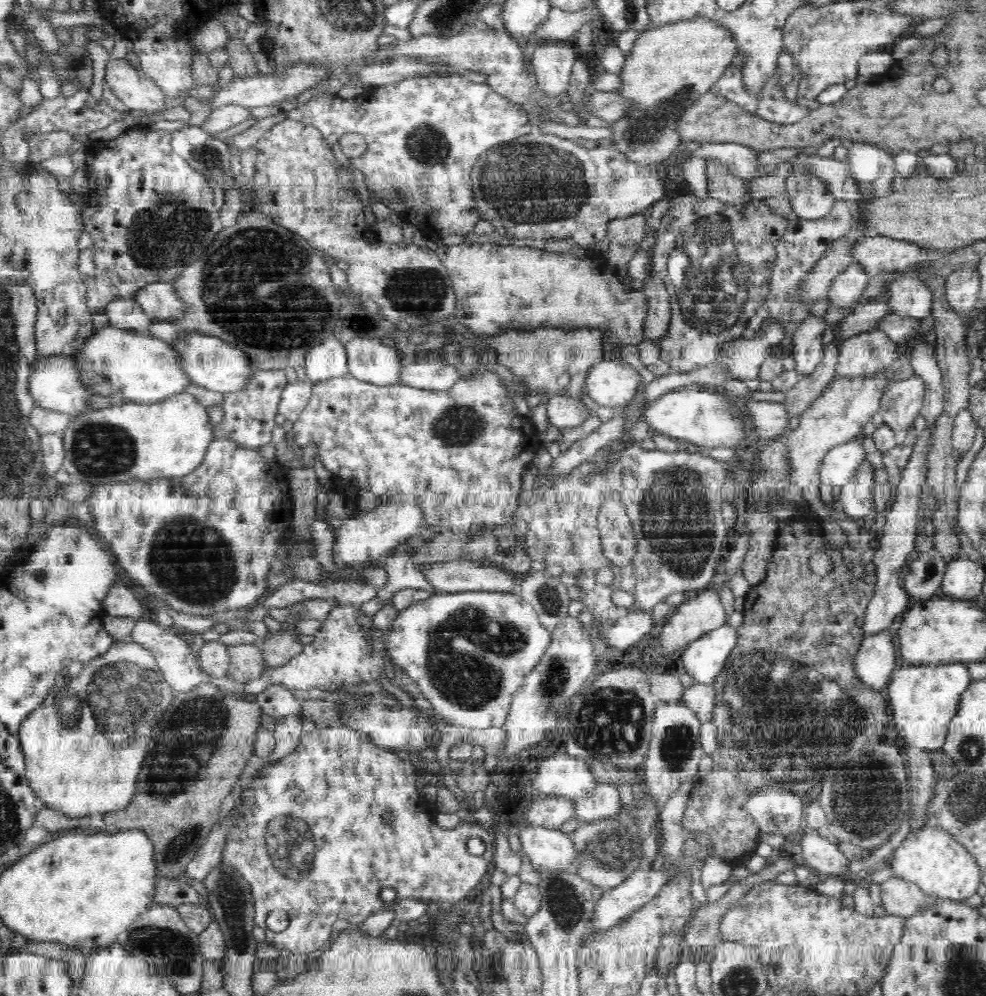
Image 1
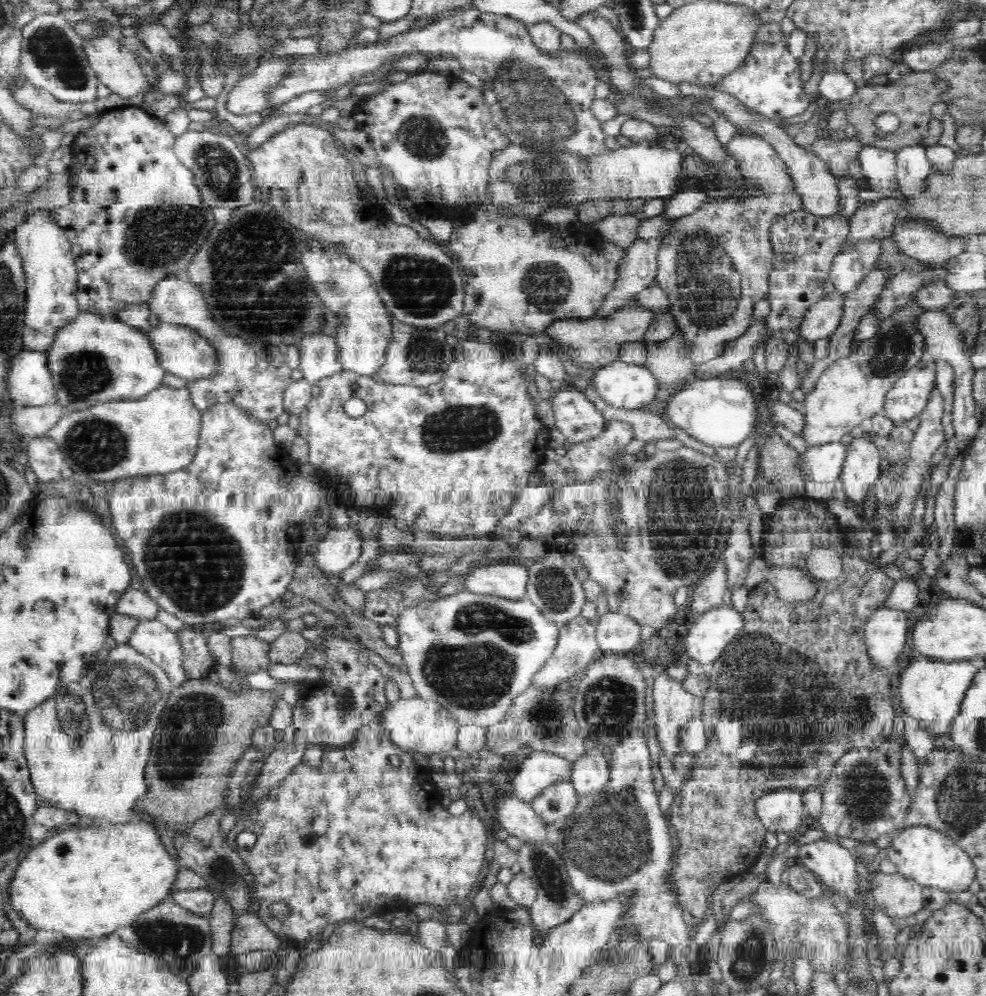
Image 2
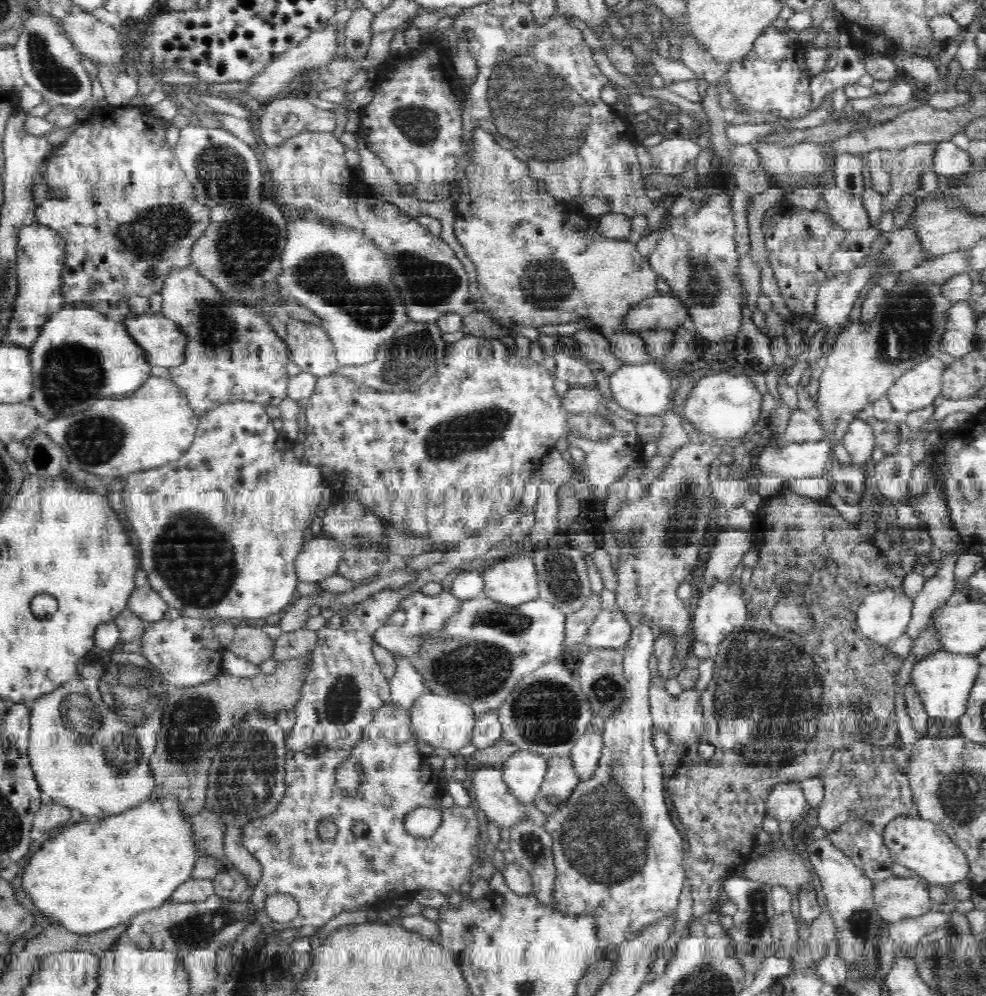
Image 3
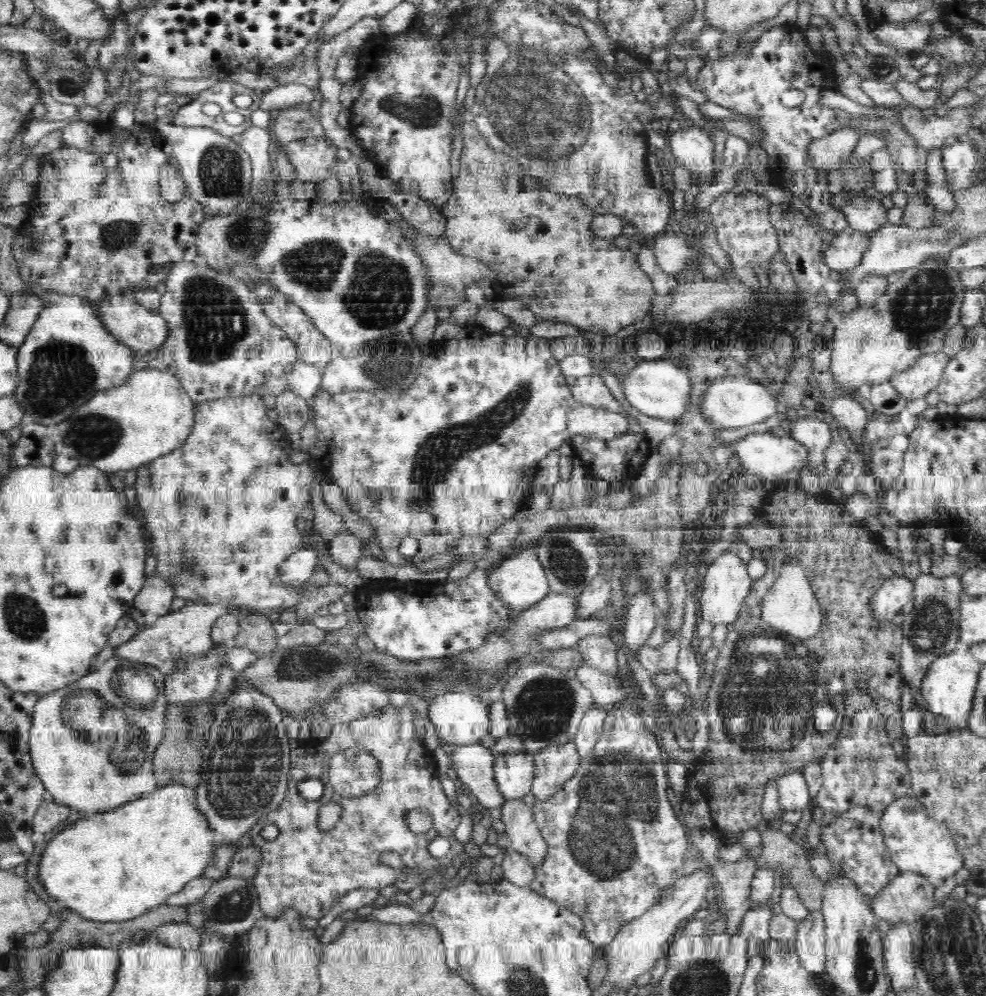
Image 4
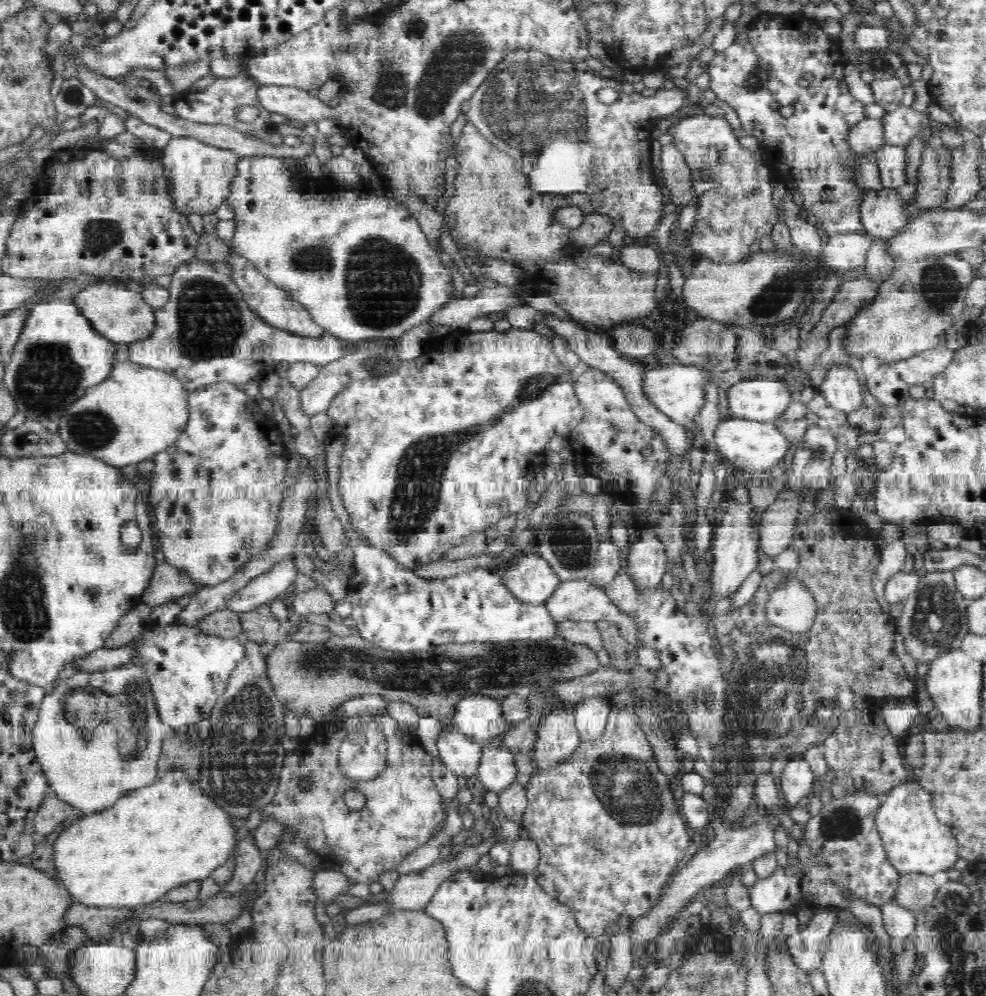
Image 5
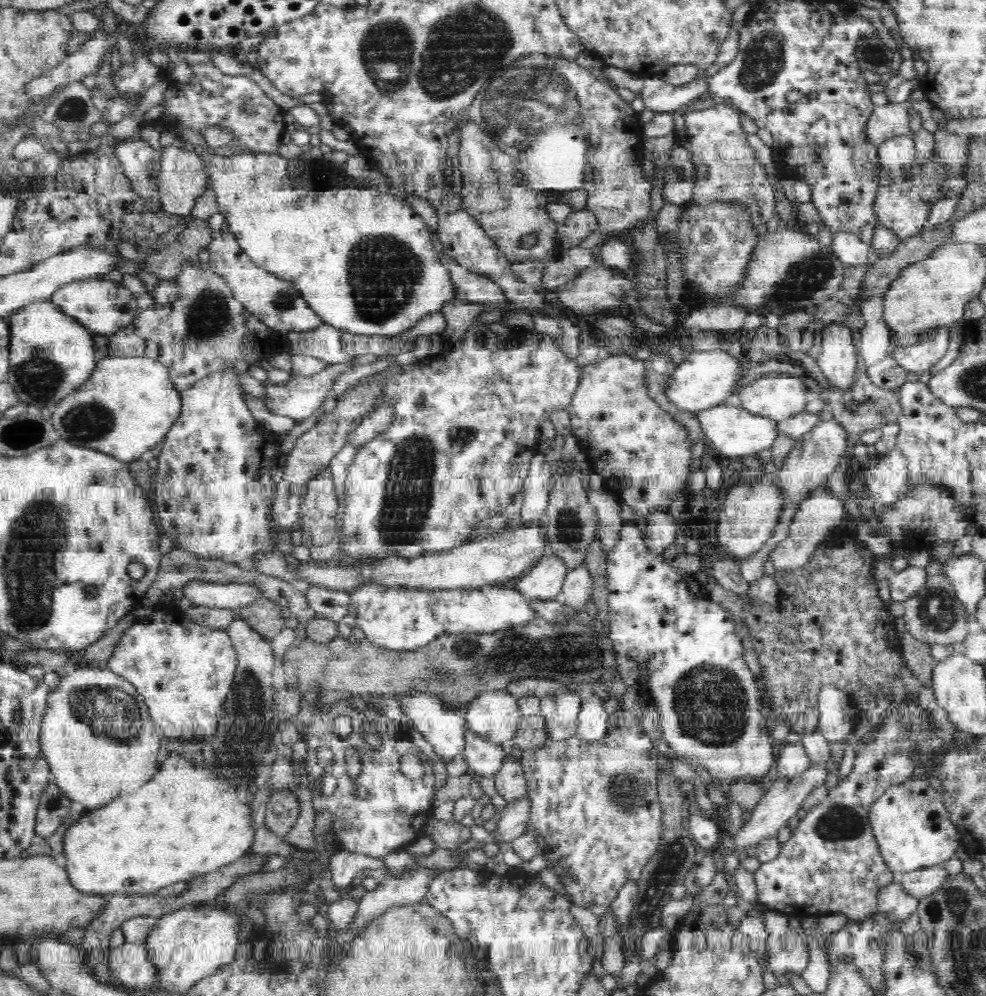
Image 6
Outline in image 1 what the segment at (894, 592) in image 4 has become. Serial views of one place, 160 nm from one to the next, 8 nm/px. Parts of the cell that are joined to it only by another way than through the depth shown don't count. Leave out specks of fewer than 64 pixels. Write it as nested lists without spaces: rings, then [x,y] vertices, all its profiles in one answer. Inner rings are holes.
[[[889,628],[864,637],[853,660],[856,676],[866,686],[881,691],[896,668],[896,655]]]

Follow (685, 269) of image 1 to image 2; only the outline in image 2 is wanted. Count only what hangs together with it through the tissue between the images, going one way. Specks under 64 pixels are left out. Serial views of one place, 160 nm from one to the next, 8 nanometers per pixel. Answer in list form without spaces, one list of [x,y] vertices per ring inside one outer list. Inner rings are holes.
[[[795,192],[741,199],[718,198],[704,202],[696,212],[676,219],[669,234],[659,238],[662,241],[659,242],[657,253],[655,287],[660,288],[668,297],[668,312],[682,333],[685,355],[696,367],[722,355],[726,346],[740,338],[751,326],[754,305],[767,299],[769,290],[769,274],[774,260],[770,226],[780,216],[802,208],[801,196]]]

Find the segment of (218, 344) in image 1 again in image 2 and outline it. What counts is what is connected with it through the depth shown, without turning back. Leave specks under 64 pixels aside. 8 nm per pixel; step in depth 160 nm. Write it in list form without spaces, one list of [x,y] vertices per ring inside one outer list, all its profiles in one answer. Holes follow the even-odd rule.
[[[160,321],[156,328],[152,328],[148,332],[148,340],[151,341],[152,348],[154,348],[159,367],[167,373],[188,381],[216,374],[215,352],[212,345],[196,331],[181,325]]]

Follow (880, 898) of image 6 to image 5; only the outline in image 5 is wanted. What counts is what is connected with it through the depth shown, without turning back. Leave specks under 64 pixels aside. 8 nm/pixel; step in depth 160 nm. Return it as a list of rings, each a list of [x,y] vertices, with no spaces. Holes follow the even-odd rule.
[[[893,899],[879,907],[883,915],[884,929],[892,936],[892,949],[902,954],[906,948],[906,940],[915,934],[917,914],[898,906]]]

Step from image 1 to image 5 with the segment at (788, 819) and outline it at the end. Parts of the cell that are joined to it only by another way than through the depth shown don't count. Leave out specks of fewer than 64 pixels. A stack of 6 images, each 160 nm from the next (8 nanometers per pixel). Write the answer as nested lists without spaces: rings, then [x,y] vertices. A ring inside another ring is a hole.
[[[802,756],[790,757],[779,777],[780,790],[791,807],[804,803],[817,790],[815,774]]]

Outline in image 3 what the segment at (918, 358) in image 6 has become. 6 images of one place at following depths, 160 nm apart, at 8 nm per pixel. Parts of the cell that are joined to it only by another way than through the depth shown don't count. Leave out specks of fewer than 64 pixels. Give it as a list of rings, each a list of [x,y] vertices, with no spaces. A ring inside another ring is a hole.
[[[932,355],[907,371],[888,389],[892,408],[908,413],[932,405],[942,392],[945,370],[938,355]]]

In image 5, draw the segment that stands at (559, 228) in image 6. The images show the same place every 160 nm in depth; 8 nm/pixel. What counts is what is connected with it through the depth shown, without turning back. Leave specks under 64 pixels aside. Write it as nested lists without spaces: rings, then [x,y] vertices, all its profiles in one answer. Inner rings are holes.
[[[596,212],[584,216],[582,224],[572,229],[570,239],[576,245],[593,247],[608,238],[608,233],[613,229],[610,218]]]

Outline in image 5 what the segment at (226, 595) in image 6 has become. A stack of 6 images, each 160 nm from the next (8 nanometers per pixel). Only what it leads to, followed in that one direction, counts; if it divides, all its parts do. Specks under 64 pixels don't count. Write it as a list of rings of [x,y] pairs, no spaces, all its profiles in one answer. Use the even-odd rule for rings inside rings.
[[[290,557],[281,560],[273,564],[268,572],[253,578],[234,596],[230,596],[226,600],[226,608],[236,613],[248,612],[279,598],[280,594],[294,586],[298,573],[294,559]]]

